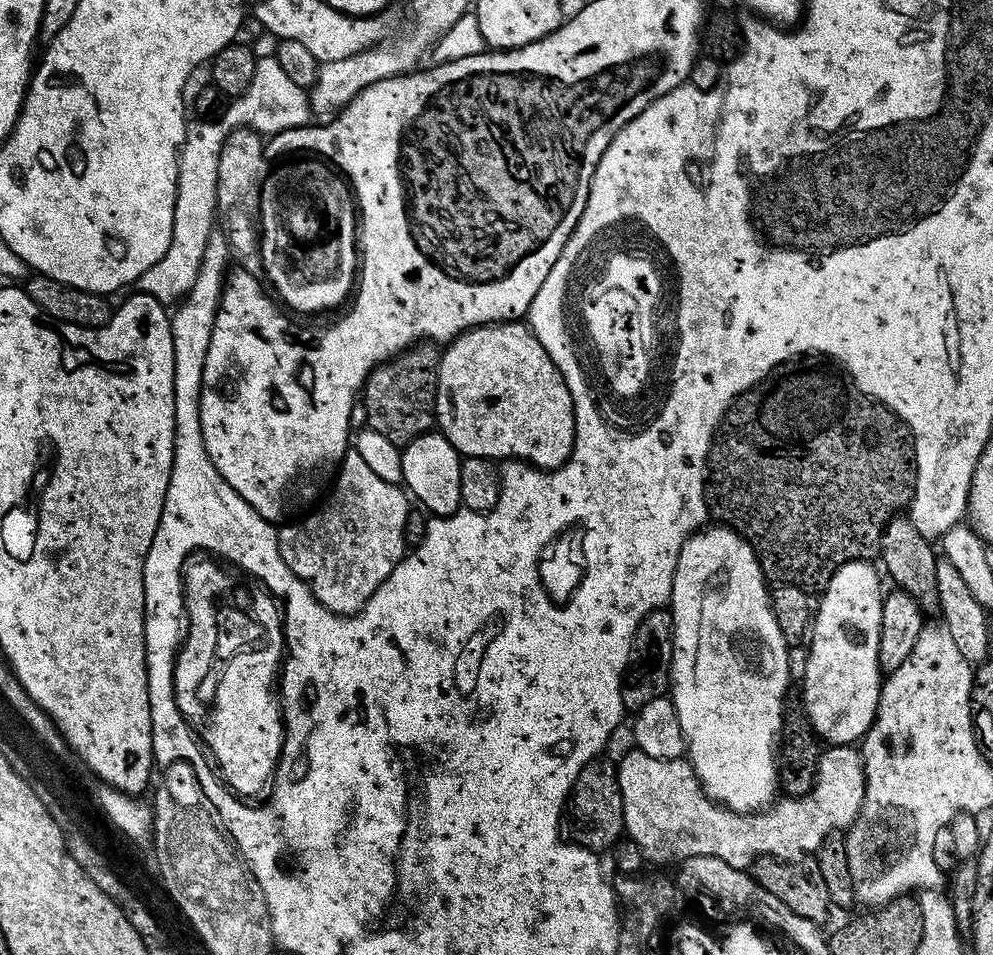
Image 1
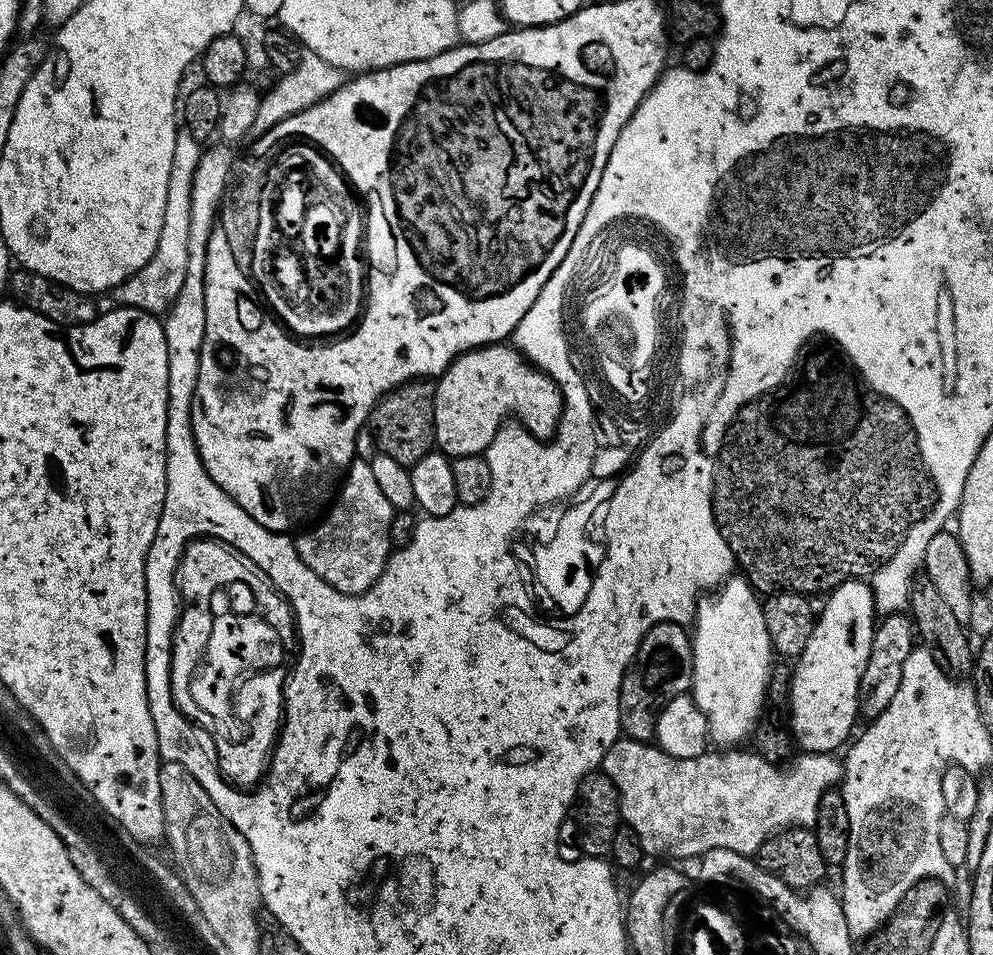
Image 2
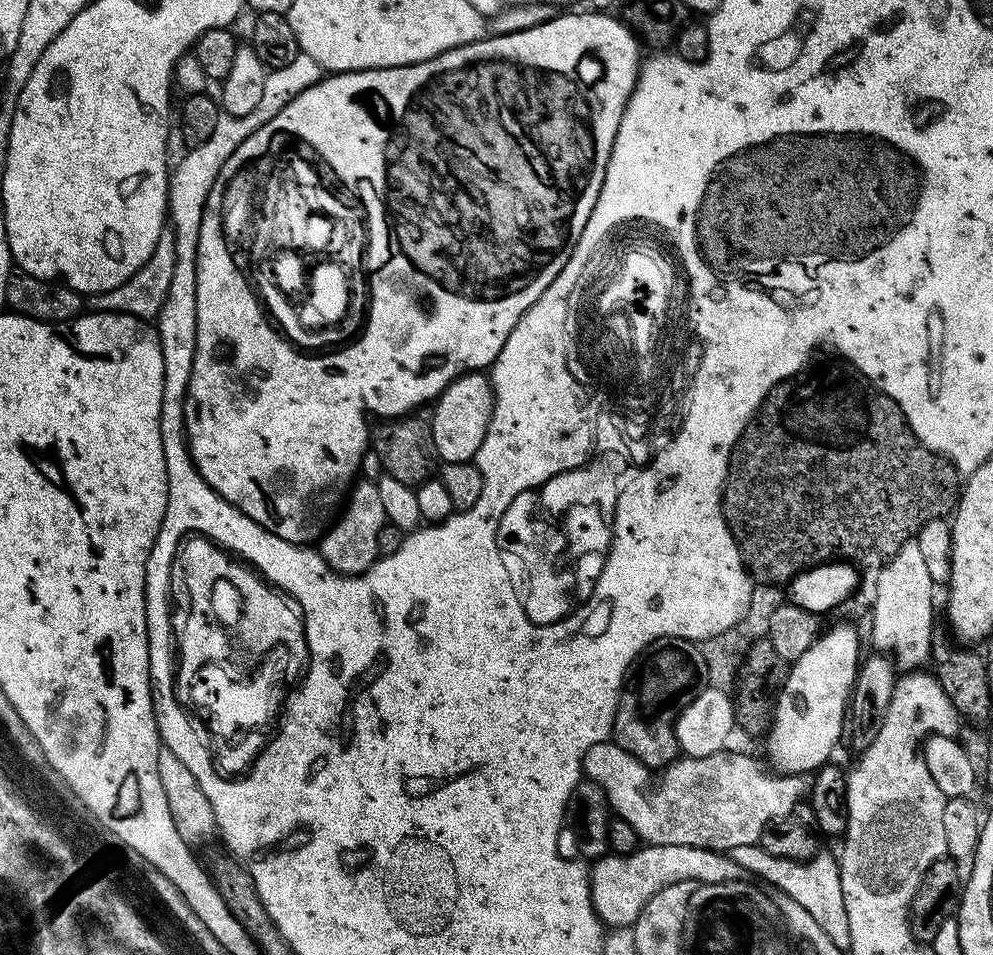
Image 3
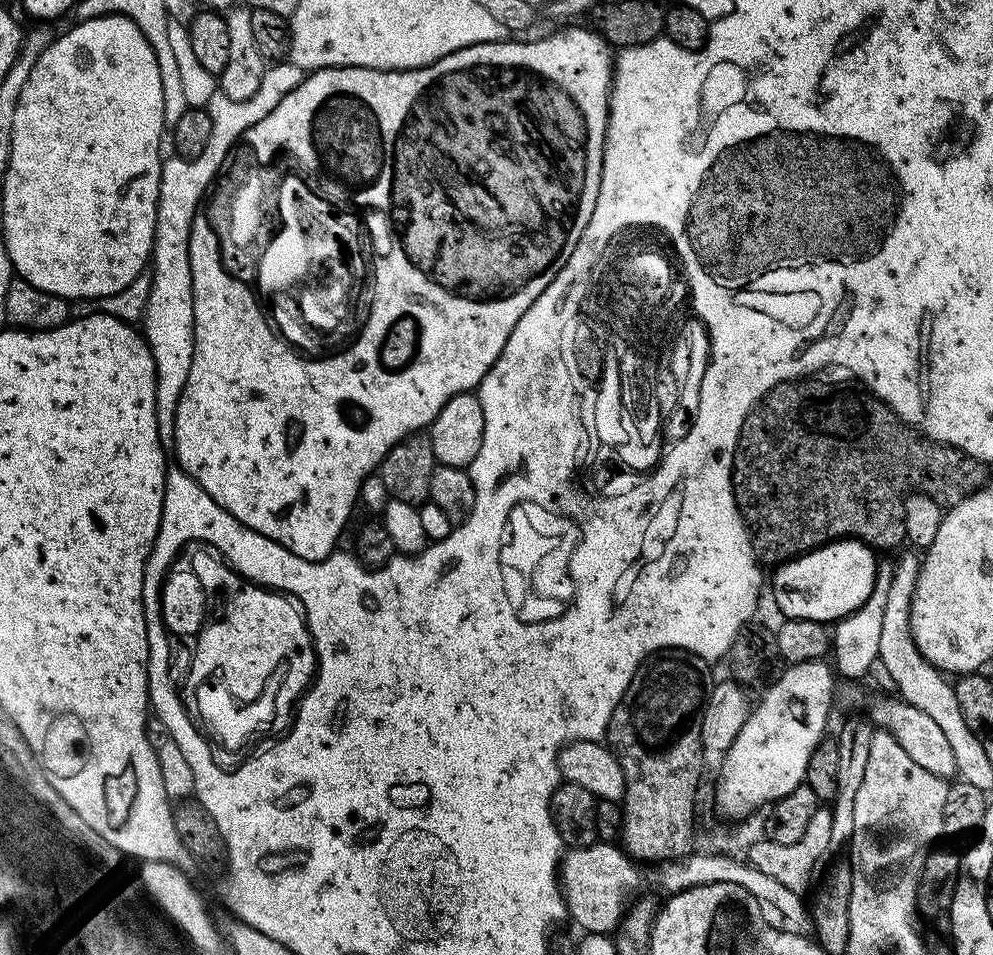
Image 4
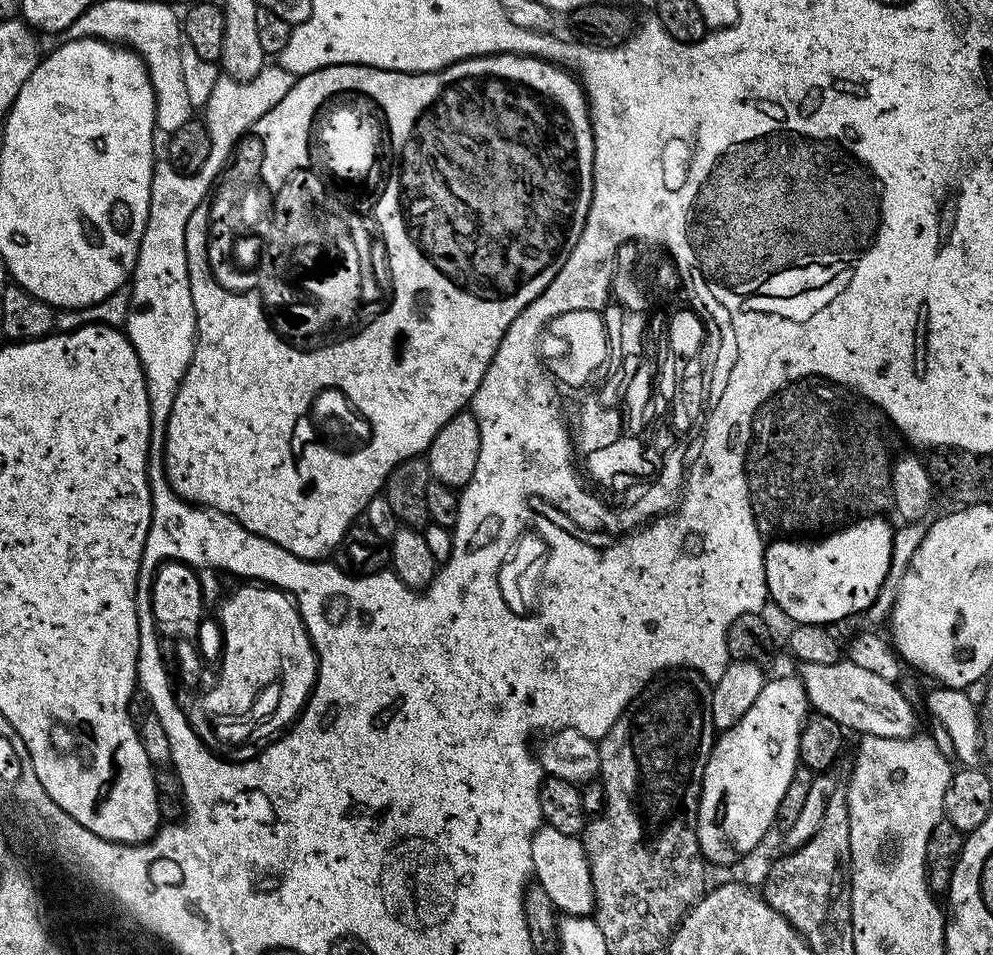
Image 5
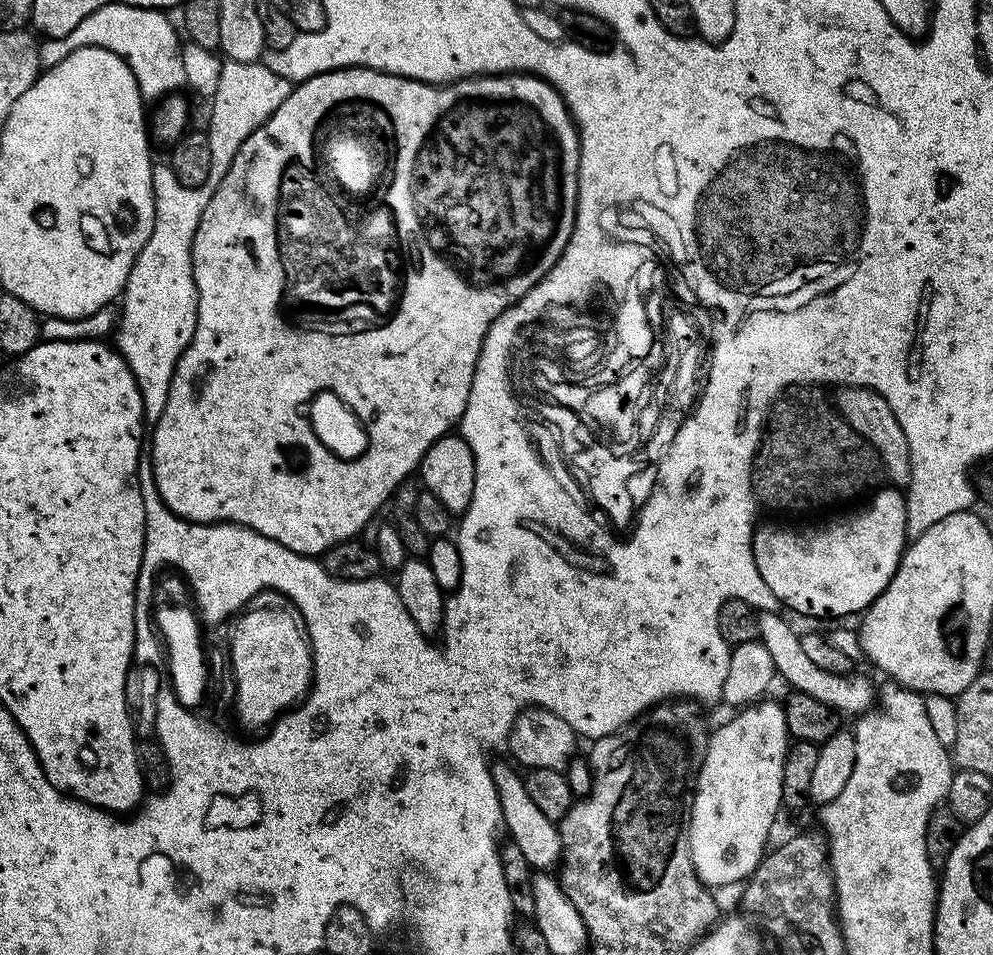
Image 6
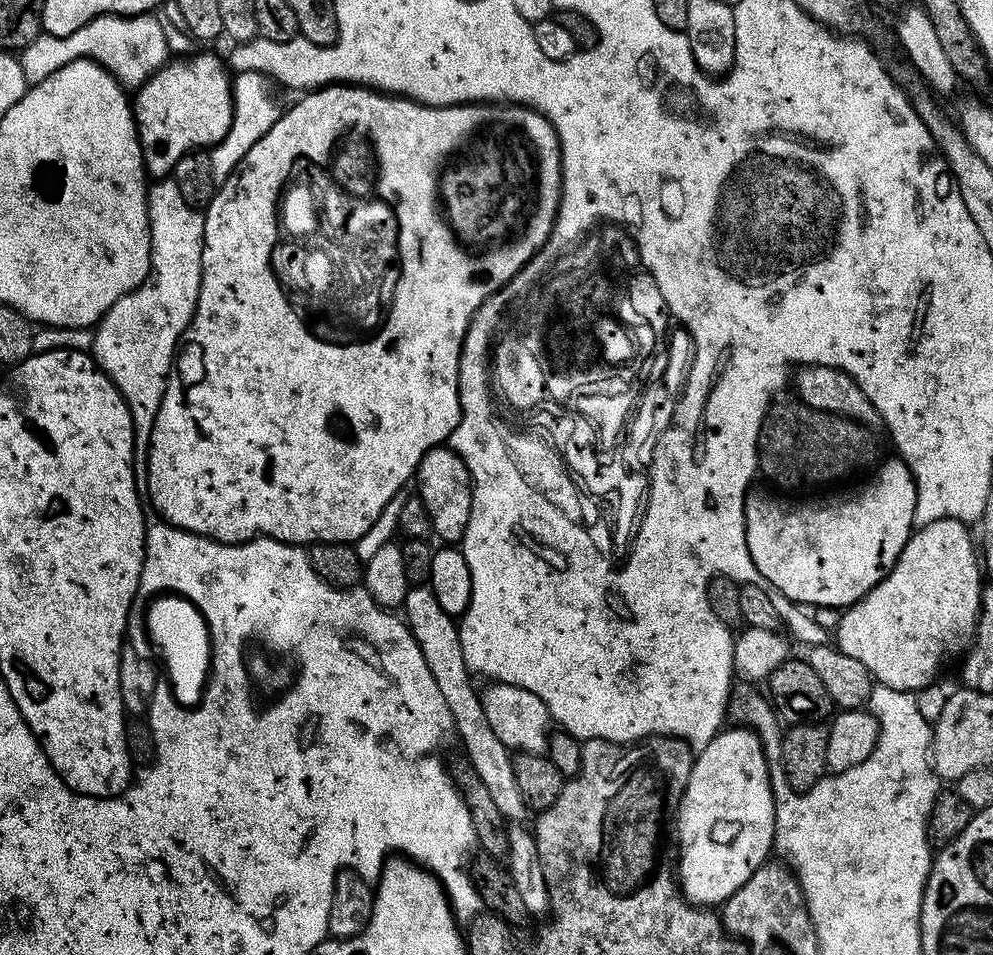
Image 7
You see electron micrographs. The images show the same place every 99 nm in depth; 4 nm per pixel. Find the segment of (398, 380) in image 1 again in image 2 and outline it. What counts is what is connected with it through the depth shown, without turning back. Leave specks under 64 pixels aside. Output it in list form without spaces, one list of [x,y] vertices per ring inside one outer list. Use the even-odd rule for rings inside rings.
[[[425,378],[403,384],[401,388],[395,388],[393,392],[387,392],[378,401],[366,424],[372,428],[376,447],[383,455],[394,458],[394,462],[402,462],[411,466],[418,463],[422,458],[426,458],[428,452],[433,451],[436,443],[436,427],[434,426],[435,393],[435,383],[431,379]]]

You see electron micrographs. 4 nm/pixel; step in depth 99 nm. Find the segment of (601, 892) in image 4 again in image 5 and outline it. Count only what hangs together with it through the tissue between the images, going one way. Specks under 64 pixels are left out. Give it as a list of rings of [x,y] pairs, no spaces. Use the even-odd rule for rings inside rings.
[[[541,826],[532,836],[530,854],[535,883],[540,884],[542,890],[546,890],[546,894],[550,894],[550,902],[555,905],[559,913],[589,917],[595,911],[596,899],[592,875],[588,865],[588,855],[580,836],[562,834],[562,830]]]

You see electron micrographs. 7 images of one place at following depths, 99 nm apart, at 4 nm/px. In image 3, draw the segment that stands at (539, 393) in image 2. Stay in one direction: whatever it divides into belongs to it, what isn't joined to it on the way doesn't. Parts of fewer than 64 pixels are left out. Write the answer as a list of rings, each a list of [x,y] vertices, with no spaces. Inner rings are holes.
[[[480,370],[461,372],[441,396],[436,397],[430,423],[436,454],[443,463],[475,461],[476,451],[482,446],[482,438],[486,438],[490,426],[493,406],[492,381]]]

